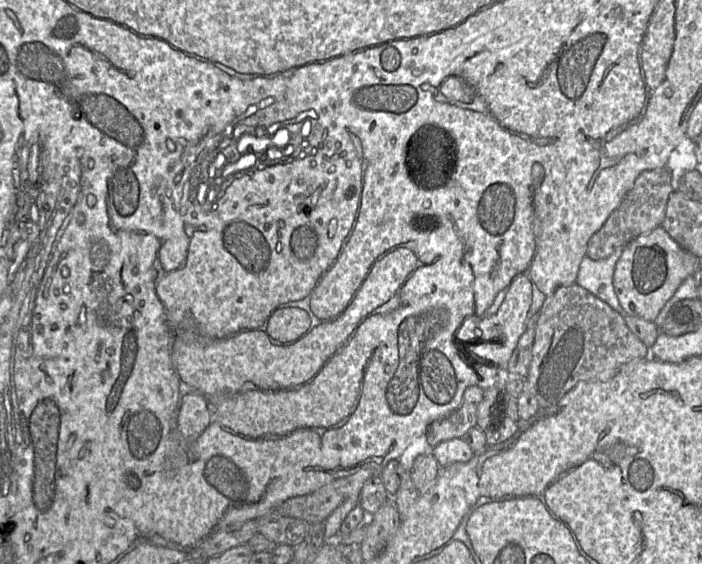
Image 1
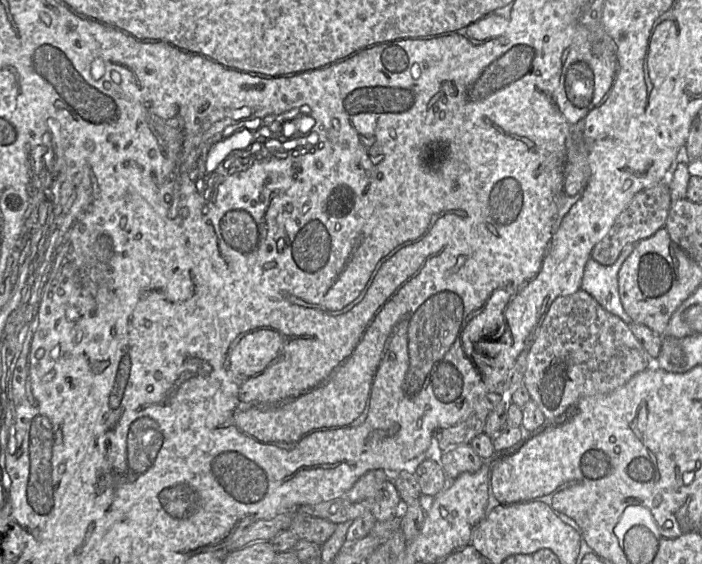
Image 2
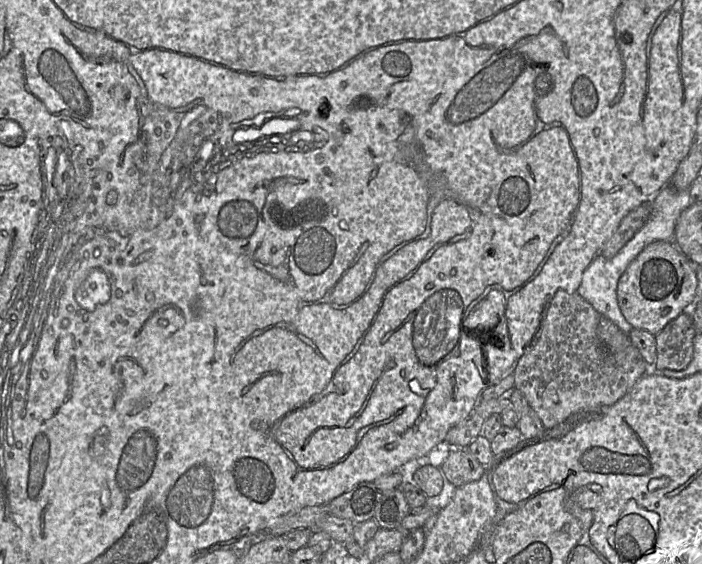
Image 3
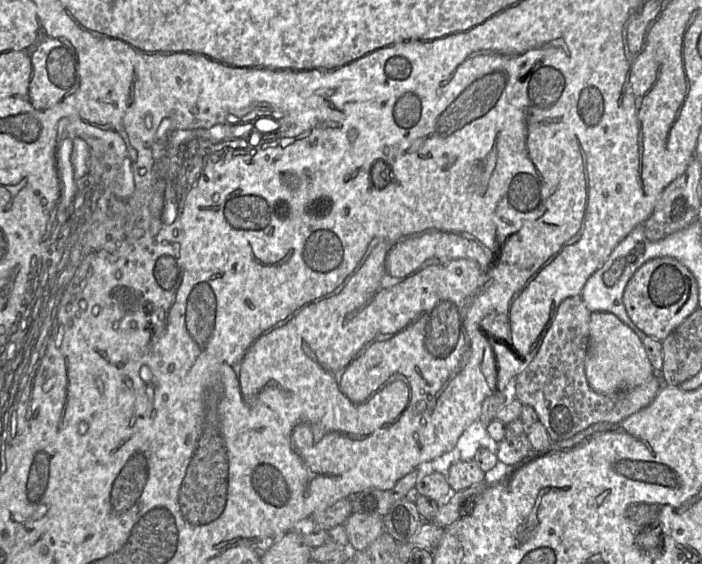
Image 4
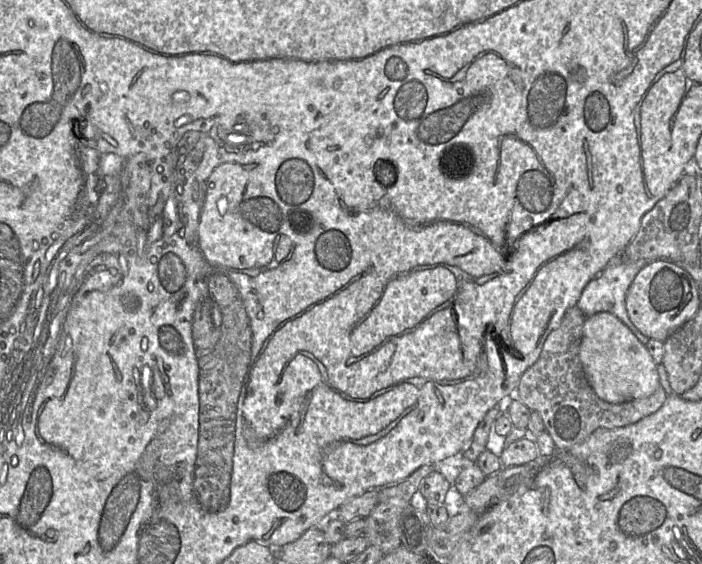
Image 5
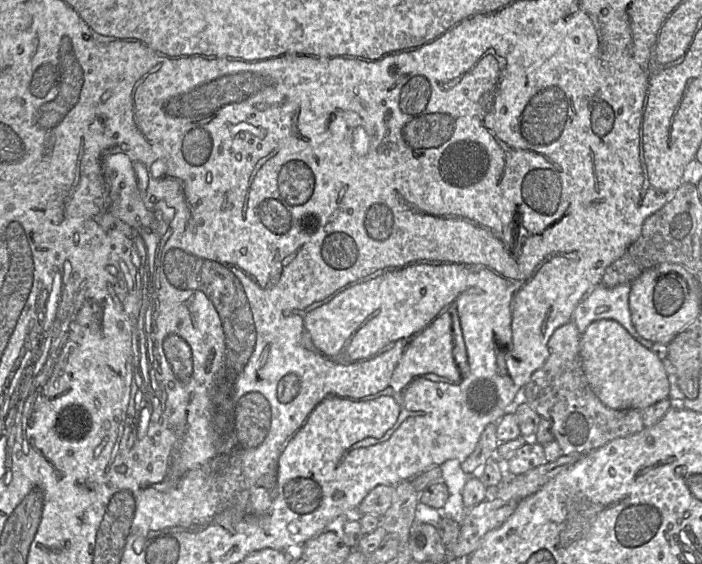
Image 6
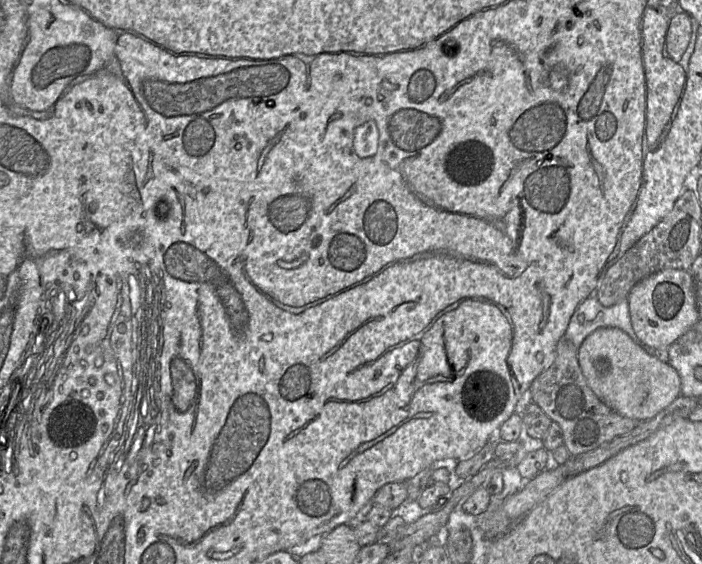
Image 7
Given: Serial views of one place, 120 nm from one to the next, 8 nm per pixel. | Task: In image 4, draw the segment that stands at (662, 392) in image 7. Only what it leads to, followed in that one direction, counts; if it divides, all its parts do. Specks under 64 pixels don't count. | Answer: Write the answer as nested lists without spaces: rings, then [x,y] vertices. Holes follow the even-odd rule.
[[[591,312],[585,374],[595,392],[608,395],[632,389],[650,381],[654,369],[638,335],[611,312]]]

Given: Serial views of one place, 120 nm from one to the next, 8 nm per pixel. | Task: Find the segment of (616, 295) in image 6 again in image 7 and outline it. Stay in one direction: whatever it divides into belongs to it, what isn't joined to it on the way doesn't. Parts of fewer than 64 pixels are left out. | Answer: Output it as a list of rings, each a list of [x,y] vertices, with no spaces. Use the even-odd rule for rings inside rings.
[[[596,296],[584,300],[572,315],[564,337],[576,349],[595,330],[613,327],[624,331],[646,353],[655,356],[654,348],[643,343],[635,334],[630,320],[628,299],[624,298],[613,306],[601,305]]]

